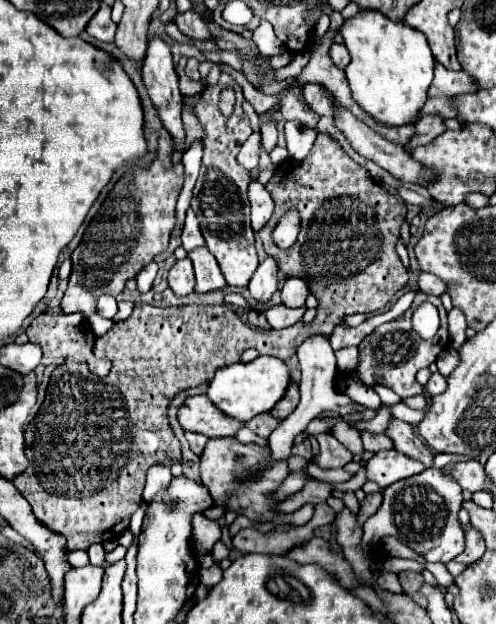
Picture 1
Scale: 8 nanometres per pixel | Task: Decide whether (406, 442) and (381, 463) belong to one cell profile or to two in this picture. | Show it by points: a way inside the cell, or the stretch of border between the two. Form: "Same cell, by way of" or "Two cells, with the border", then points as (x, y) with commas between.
Two cells, with the border (395, 449), (399, 450), (402, 454), (405, 454), (406, 456), (413, 458), (414, 460), (420, 461), (427, 469)

